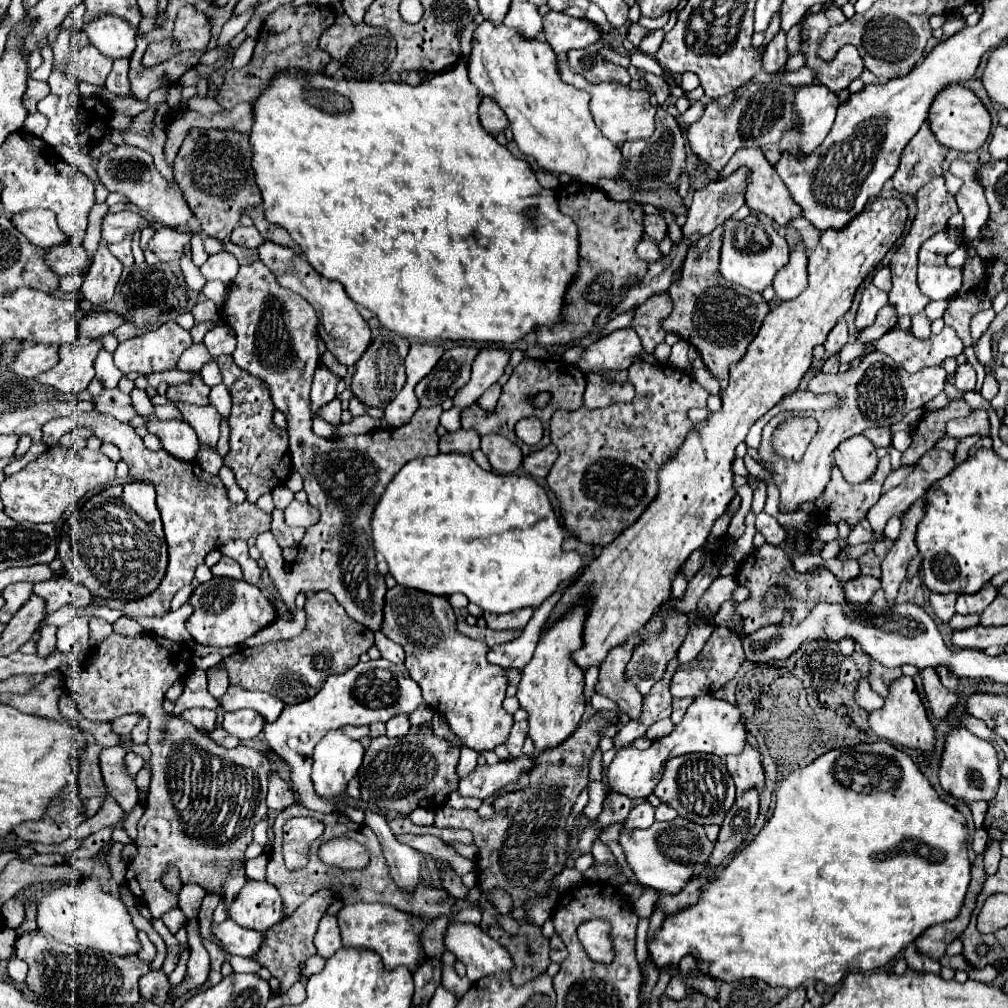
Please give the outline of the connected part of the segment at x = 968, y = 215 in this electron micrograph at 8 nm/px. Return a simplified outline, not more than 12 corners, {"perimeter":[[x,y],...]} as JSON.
{"perimeter":[[954,159],[950,173],[963,180],[955,195],[972,241],[988,221],[988,203],[974,165]]}

